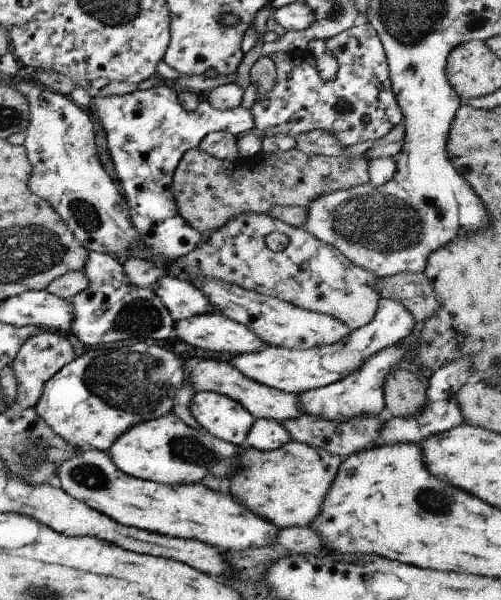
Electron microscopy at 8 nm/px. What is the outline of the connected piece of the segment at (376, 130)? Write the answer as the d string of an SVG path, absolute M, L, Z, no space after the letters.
M360 21L328 39L326 44L339 65L335 80L329 82L319 77L315 59L306 47L294 49L290 54L283 51L269 55L276 67L276 84L263 98L257 99L250 109L256 125L255 131L262 137L283 135L297 139L299 134L321 130L332 134L341 146L351 146L382 138L394 127L403 123L403 114L392 90L385 50L375 28L367 21Z

